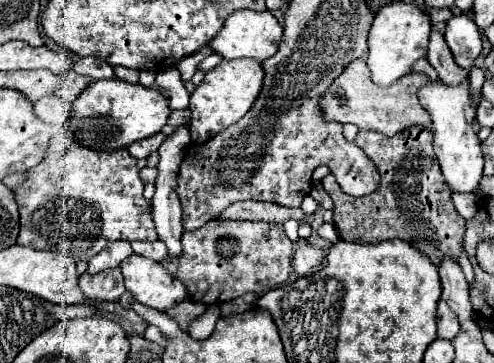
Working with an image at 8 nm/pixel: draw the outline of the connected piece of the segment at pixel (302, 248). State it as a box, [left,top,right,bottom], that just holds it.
[292,245,324,275]

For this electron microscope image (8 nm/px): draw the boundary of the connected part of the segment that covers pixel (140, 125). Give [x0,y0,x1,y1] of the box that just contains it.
[72,79,170,149]

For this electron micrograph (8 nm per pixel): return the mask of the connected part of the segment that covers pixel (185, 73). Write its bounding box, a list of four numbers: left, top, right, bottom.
[176,47,212,81]

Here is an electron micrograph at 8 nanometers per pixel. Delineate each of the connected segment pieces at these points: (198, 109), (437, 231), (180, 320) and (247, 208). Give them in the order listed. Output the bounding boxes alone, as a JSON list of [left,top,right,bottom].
[[190,59,264,143],[322,125,466,265],[162,299,208,333],[220,201,304,223]]

